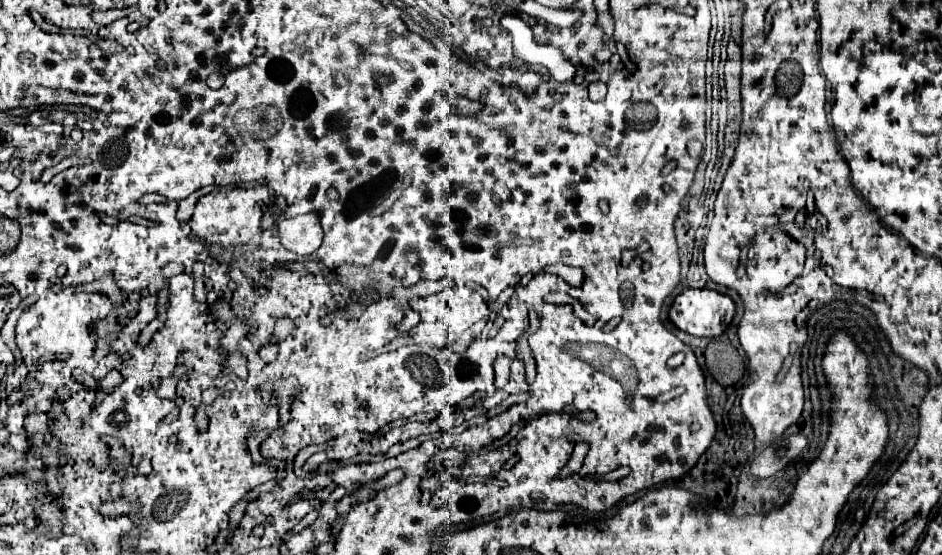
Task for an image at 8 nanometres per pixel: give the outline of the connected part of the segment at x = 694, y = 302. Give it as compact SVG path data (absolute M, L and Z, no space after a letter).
M686 289L670 309L670 321L698 337L718 337L734 317L734 301L714 289Z

